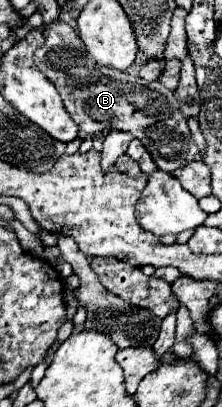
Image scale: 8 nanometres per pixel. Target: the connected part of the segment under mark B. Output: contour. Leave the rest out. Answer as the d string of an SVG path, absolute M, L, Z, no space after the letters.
M55 21L55 25L43 23L41 29L45 43L33 53L35 65L57 87L67 113L85 135L123 129L137 137L151 153L155 165L167 173L201 159L173 91L159 81L143 81L141 77L97 65L87 55L77 31L63 21Z

